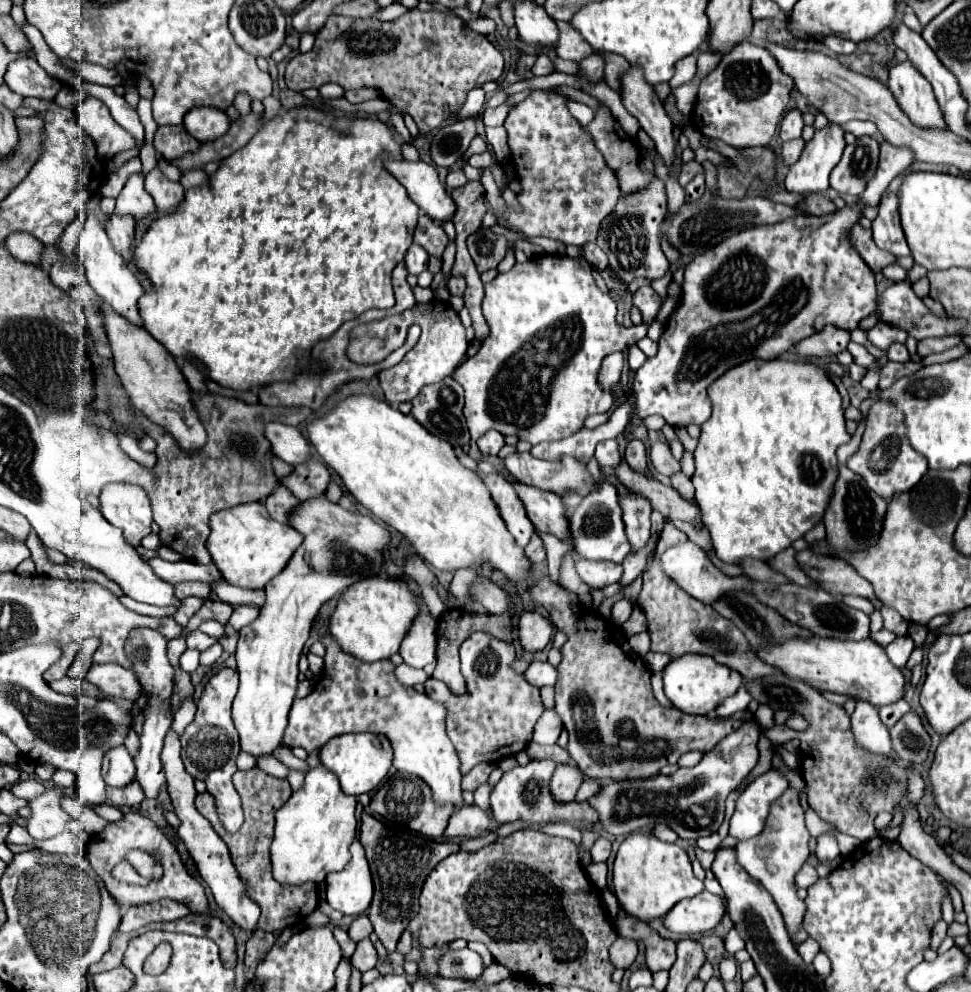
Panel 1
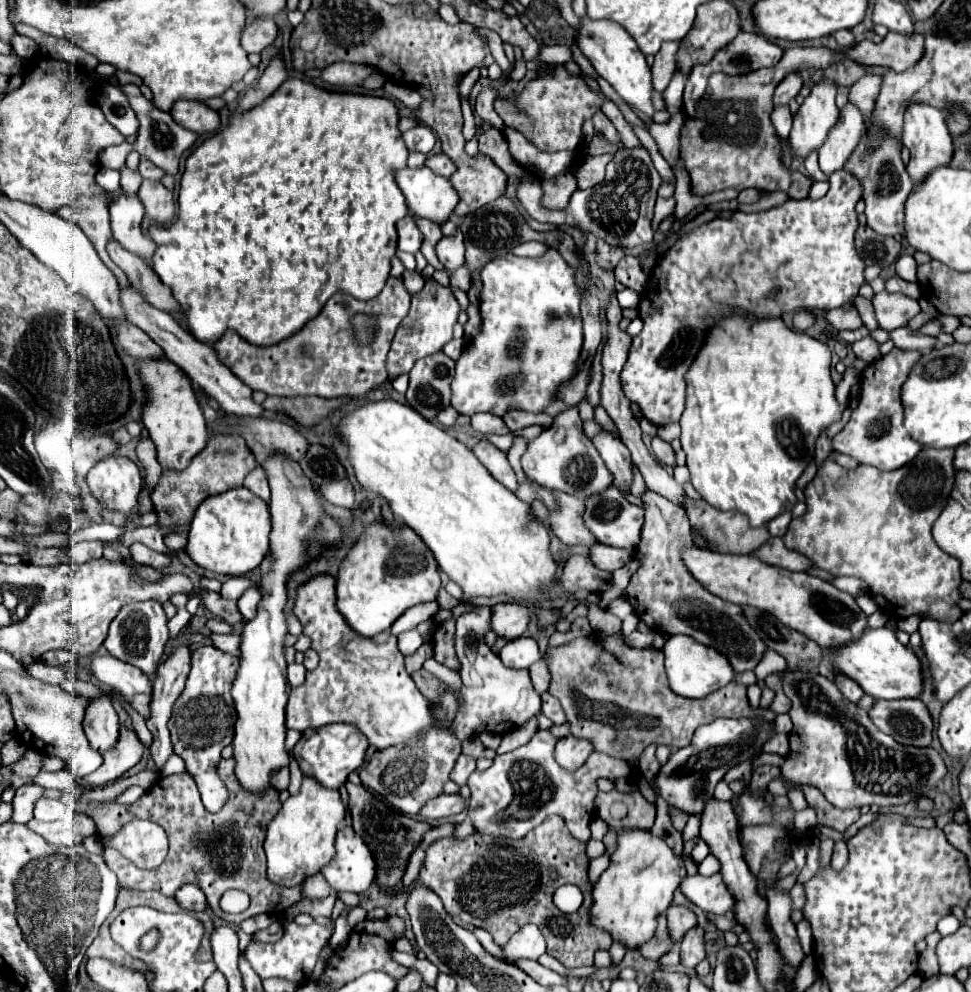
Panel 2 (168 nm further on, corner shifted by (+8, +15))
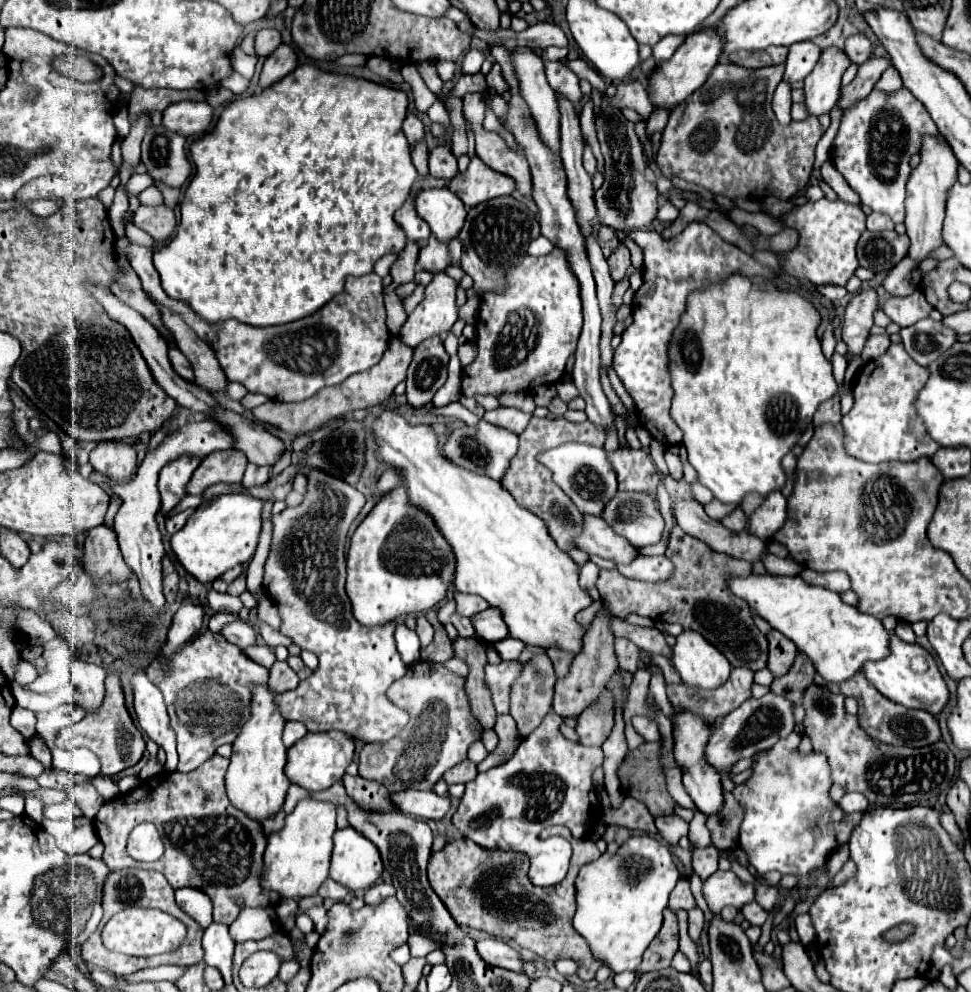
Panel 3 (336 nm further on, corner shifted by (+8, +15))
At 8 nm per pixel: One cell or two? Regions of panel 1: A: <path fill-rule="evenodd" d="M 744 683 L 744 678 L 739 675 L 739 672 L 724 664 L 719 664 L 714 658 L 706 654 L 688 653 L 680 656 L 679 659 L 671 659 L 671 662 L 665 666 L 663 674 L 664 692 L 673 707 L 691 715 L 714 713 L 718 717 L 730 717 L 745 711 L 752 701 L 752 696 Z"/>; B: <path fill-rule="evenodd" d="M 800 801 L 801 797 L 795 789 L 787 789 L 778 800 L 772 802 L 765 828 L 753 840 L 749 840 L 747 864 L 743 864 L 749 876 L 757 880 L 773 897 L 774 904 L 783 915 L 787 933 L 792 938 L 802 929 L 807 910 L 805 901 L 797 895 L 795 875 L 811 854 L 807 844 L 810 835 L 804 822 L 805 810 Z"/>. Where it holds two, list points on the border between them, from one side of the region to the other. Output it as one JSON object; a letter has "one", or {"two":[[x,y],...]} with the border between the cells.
{"A":{"two":[[743,685],[727,697],[714,712]]},"B":"one"}

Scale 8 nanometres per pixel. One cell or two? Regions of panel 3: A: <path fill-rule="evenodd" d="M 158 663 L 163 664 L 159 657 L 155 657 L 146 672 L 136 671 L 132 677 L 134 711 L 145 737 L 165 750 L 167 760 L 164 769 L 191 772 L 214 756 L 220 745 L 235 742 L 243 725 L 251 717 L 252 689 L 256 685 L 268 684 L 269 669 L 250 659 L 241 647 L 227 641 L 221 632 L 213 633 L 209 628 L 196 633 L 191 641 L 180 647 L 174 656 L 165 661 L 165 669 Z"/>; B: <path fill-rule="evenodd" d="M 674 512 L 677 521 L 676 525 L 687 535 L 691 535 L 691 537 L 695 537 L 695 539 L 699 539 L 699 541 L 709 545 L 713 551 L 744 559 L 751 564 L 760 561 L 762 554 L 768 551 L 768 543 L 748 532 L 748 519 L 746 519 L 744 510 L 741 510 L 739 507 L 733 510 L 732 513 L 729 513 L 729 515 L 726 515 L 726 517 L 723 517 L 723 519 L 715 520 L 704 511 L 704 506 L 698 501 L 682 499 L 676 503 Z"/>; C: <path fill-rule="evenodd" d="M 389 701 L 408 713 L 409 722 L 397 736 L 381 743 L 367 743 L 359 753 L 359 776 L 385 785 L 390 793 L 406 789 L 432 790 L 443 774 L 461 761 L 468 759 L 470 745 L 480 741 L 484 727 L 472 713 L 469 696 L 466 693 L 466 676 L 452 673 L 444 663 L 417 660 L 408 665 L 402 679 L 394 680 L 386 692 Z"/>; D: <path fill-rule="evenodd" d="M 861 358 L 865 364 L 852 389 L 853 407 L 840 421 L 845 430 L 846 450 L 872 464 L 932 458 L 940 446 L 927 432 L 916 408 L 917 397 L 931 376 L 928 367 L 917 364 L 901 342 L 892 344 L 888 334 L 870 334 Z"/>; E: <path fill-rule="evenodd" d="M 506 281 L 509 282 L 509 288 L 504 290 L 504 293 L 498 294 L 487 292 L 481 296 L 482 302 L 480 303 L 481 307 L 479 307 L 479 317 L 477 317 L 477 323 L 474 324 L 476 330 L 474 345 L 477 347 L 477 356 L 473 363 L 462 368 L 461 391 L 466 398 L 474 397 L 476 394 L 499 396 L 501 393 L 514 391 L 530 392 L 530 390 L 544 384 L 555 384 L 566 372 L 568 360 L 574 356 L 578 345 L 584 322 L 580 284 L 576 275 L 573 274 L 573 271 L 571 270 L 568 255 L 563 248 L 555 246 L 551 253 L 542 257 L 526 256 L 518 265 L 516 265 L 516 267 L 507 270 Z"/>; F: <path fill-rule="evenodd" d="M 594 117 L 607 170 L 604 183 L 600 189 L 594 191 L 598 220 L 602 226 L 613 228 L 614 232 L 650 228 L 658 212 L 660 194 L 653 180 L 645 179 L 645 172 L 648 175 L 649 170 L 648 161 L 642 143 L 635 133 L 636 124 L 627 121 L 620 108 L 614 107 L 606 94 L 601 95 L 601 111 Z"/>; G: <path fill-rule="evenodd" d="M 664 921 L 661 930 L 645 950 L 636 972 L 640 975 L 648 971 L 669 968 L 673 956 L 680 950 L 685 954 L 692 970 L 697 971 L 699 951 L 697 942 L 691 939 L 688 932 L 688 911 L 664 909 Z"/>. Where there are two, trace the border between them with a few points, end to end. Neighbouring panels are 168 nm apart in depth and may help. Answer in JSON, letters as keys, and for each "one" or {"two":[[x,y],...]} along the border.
{"A":{"two":[[146,672],[147,678],[162,694],[169,724],[174,730],[177,769]]},"B":{"two":[[720,520],[730,530],[746,529]]},"C":"one","D":{"two":[[892,344],[881,356],[869,359],[865,363]]},"E":"one","F":"one","G":{"two":[[676,912],[678,931],[679,949]]}}

